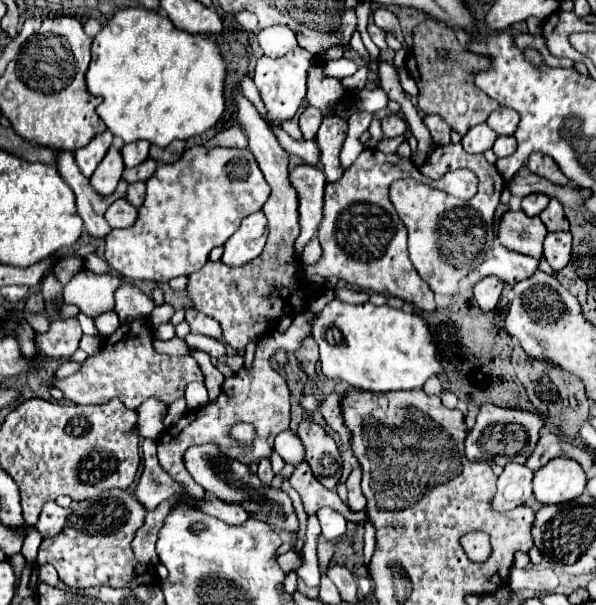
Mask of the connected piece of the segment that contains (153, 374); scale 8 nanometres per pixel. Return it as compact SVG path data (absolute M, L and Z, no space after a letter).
M133 319L121 323L115 333L111 333L97 355L87 357L81 371L65 379L51 379L51 385L63 391L63 397L77 405L99 405L119 399L127 409L139 409L139 405L155 397L167 405L183 397L185 385L191 381L203 381L203 373L195 359L191 357L169 357L161 355L153 347L153 333L147 319Z

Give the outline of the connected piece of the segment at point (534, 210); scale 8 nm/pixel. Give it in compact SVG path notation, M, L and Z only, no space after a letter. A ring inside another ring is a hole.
M529 195L523 199L523 211L529 217L539 215L547 205L549 205L549 197L545 197L545 195Z

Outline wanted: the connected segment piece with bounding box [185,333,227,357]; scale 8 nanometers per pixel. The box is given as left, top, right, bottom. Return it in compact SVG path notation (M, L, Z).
M189 333L189 335L185 337L185 343L187 343L189 347L193 345L193 347L197 347L197 349L209 353L211 357L223 357L223 355L227 355L223 341L209 339L209 337L205 337L205 335L193 335L193 333Z

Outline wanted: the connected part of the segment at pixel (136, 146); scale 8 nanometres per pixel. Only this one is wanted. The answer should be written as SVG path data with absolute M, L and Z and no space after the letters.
M137 141L137 143L127 143L123 145L121 153L123 153L123 161L125 167L135 167L141 161L145 161L149 157L149 141Z

